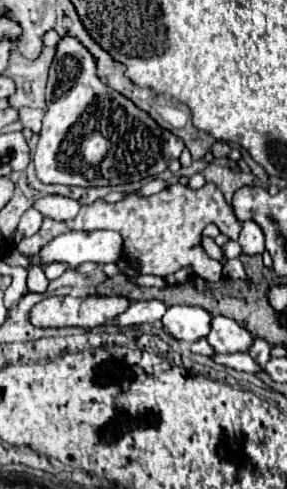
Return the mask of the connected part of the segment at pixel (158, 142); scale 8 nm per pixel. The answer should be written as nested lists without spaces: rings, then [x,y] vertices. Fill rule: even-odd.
[[[62,36],[56,46],[56,56],[50,66],[48,88],[46,88],[46,116],[42,120],[40,142],[34,154],[36,174],[44,184],[64,184],[64,186],[116,186],[126,182],[140,182],[144,178],[164,172],[170,160],[176,160],[184,150],[184,142],[170,130],[160,128],[152,118],[138,110],[128,98],[112,92],[96,76],[96,60],[74,36]],[[106,156],[106,168],[100,168]]]

